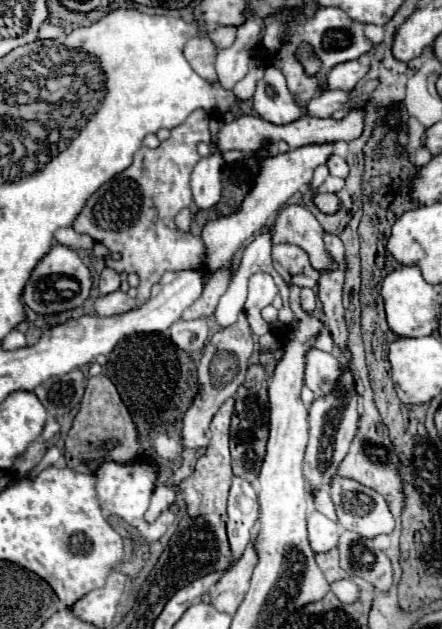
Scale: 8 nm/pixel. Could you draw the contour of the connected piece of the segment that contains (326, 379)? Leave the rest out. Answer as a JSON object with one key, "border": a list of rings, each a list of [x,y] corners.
{"border":[[[310,348],[306,356],[306,368],[304,368],[304,384],[314,392],[314,396],[328,394],[342,372],[342,362],[328,352]]]}

